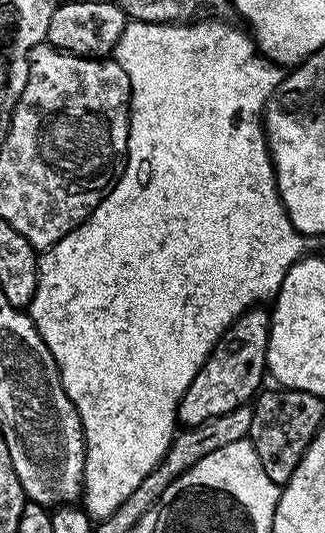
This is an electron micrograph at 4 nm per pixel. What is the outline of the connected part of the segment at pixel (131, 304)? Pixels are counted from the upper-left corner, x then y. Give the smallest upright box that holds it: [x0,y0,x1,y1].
[29,17,304,517]

